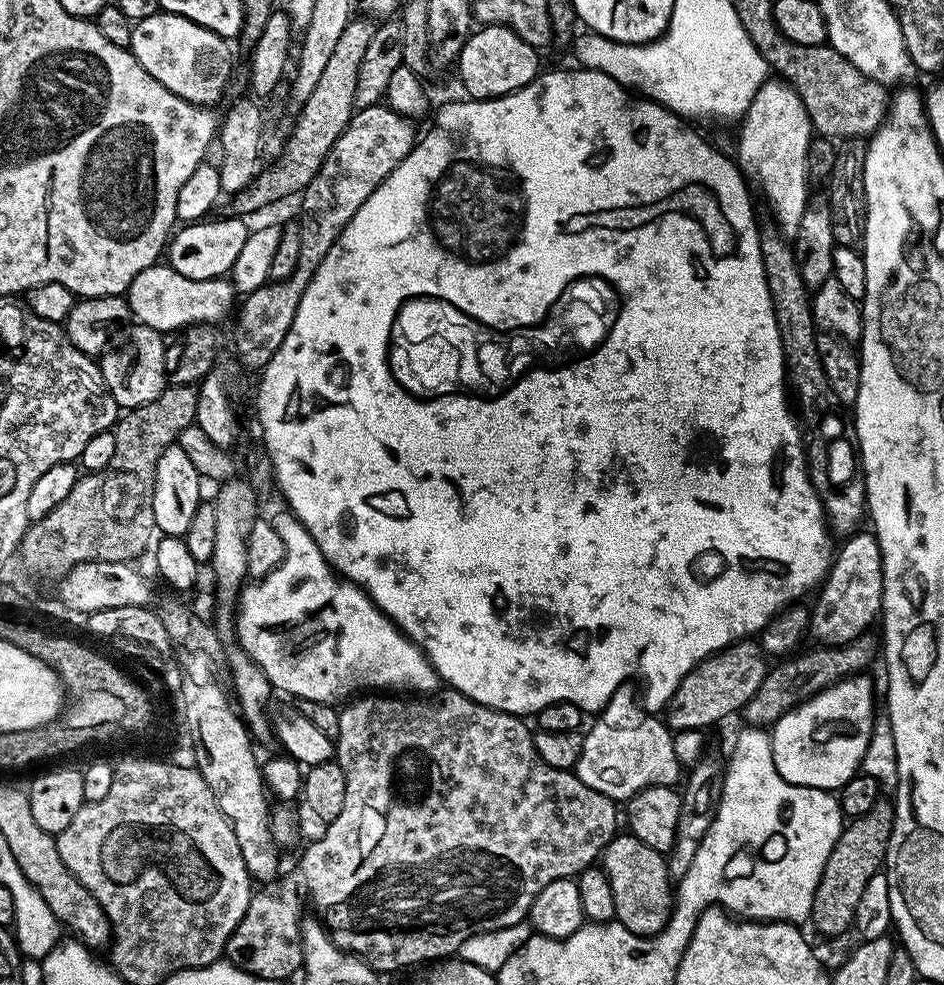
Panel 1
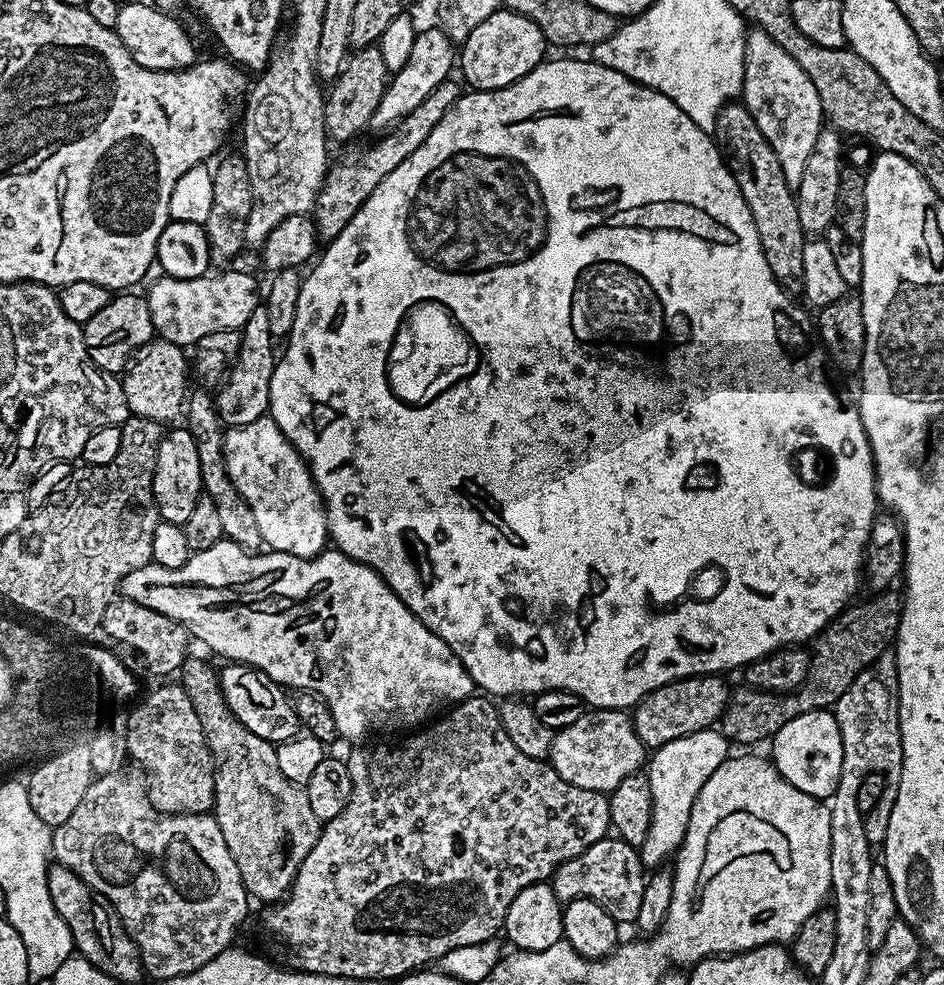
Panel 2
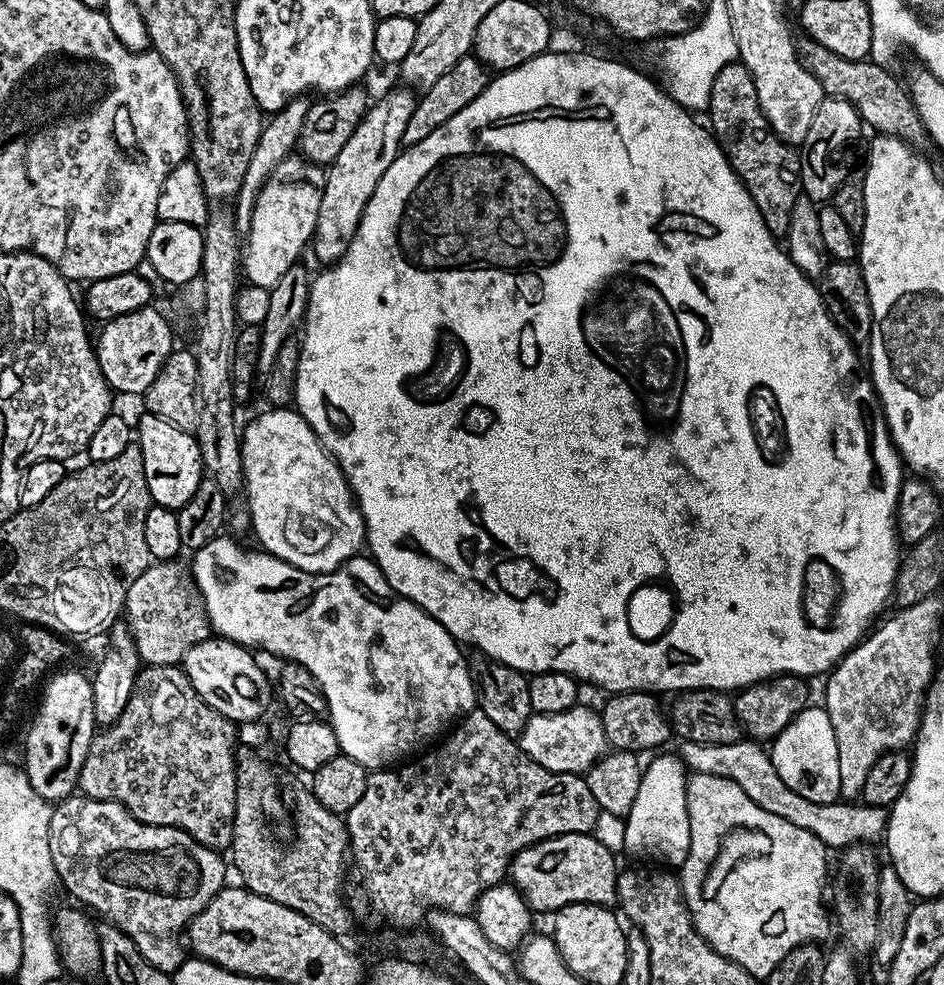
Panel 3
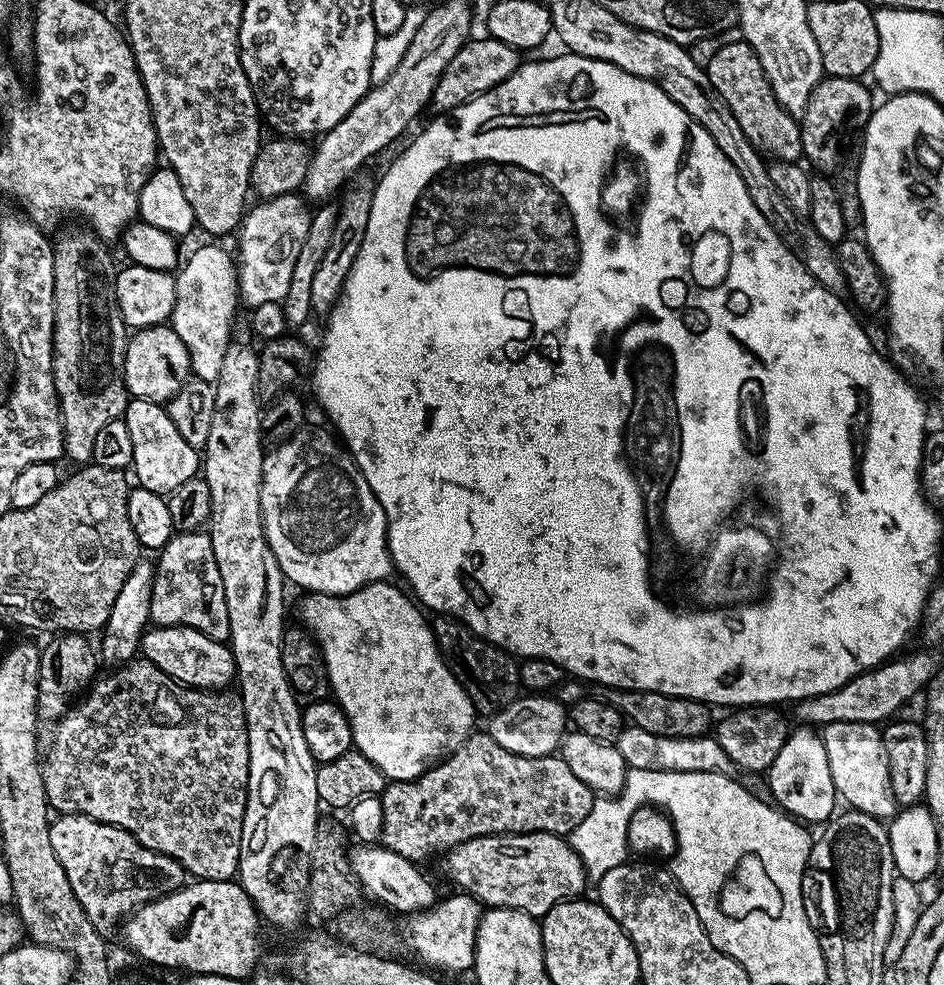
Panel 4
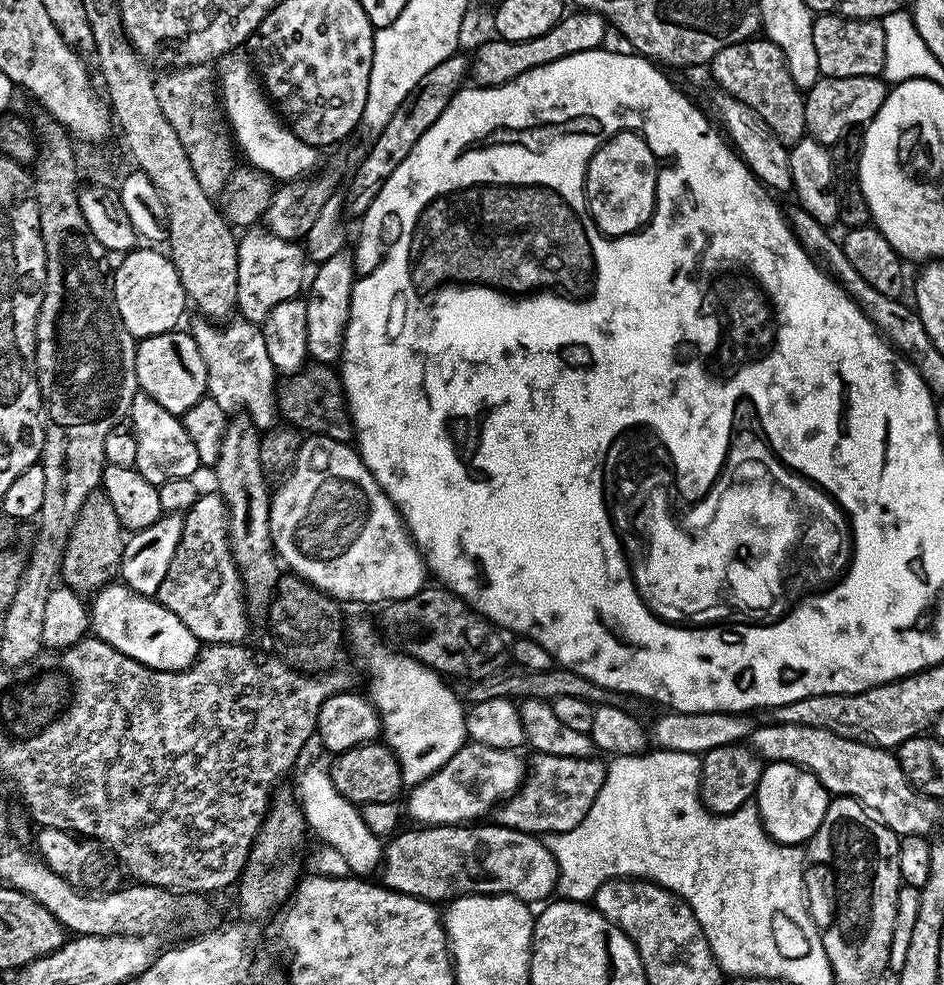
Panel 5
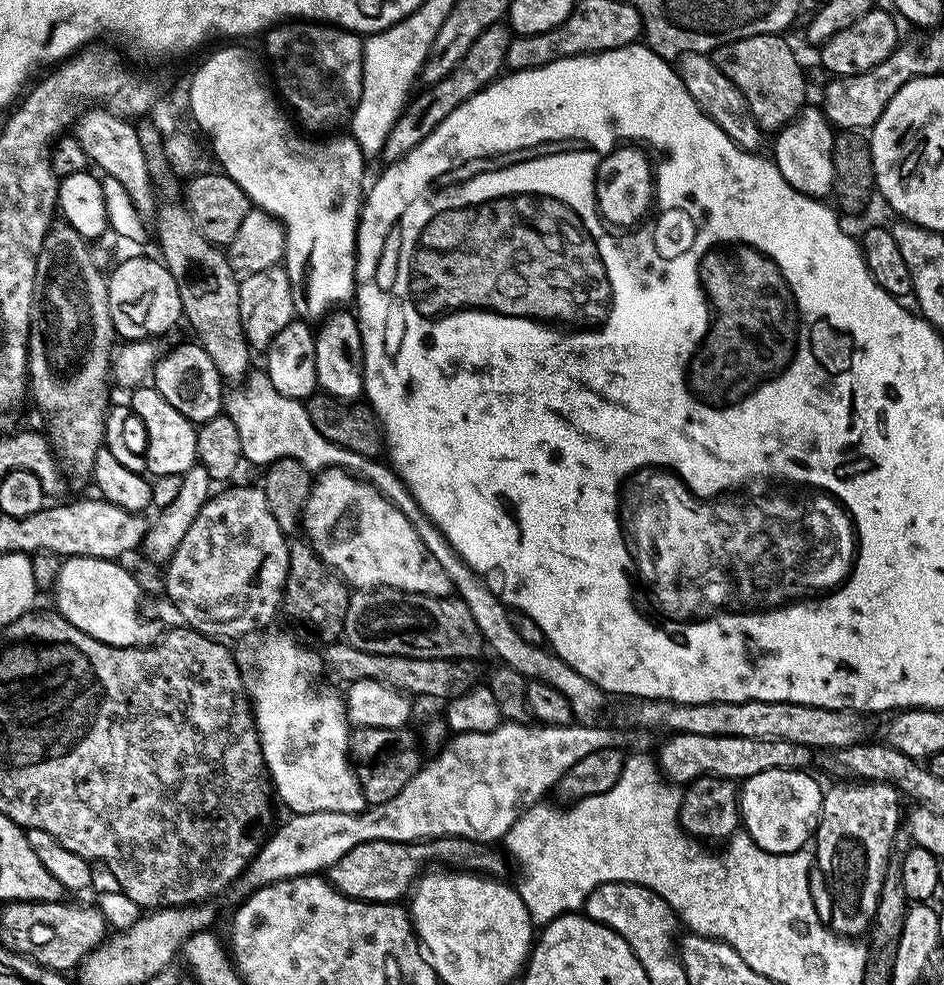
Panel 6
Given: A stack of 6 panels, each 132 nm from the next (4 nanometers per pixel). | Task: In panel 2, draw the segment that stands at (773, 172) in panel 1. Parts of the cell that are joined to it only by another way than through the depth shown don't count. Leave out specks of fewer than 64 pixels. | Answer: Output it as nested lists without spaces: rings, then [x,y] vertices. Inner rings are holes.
[[[753,27],[744,37],[744,90],[742,103],[748,107],[754,122],[758,122],[758,130],[766,134],[766,142],[774,146],[774,154],[778,154],[778,162],[782,166],[782,174],[786,174],[786,182],[794,190],[802,182],[802,173],[806,170],[806,161],[814,150],[814,142],[818,142],[820,129],[826,121],[822,102],[818,98],[818,90],[814,90],[814,82],[806,78],[806,70],[770,38],[761,28]]]

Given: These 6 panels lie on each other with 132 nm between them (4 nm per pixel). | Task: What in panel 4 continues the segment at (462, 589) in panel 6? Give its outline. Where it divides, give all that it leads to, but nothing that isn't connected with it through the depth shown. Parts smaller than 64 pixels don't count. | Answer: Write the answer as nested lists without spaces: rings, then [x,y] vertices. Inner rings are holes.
[[[208,242],[201,248],[196,248],[192,253],[187,253],[186,259],[179,265],[175,273],[176,289],[174,290],[174,310],[170,317],[170,326],[178,338],[182,338],[182,346],[190,354],[192,363],[192,376],[197,380],[214,382],[219,377],[222,360],[226,355],[228,344],[233,340],[234,324],[232,319],[236,316],[236,304],[238,305],[238,264],[232,256],[223,248],[223,243]]]

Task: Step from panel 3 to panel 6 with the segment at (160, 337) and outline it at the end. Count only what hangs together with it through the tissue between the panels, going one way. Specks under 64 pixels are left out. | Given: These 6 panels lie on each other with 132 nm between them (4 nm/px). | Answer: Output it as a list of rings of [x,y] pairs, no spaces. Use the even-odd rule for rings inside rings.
[[[195,342],[180,344],[173,352],[168,352],[159,357],[154,369],[154,387],[157,392],[174,406],[193,425],[204,424],[210,418],[221,415],[222,392],[220,396],[220,384],[222,377],[220,371],[210,362],[210,354],[202,350]],[[156,380],[156,381],[155,381]]]

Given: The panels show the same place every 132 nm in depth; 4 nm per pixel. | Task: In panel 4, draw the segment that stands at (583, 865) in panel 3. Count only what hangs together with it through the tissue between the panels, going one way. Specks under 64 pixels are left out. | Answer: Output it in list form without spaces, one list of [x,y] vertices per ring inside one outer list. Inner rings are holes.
[[[555,832],[470,838],[449,848],[443,860],[449,878],[461,893],[488,908],[517,908],[537,918],[543,918],[555,904],[579,897],[586,885],[586,873],[578,854],[563,835]]]

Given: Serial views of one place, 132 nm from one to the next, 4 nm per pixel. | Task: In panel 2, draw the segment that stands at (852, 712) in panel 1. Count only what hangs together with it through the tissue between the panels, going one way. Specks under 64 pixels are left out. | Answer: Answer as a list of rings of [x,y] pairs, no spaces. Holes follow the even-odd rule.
[[[831,711],[807,712],[782,726],[771,741],[770,759],[786,782],[790,782],[802,794],[810,794],[815,800],[827,801],[838,786],[842,774],[842,734]]]

